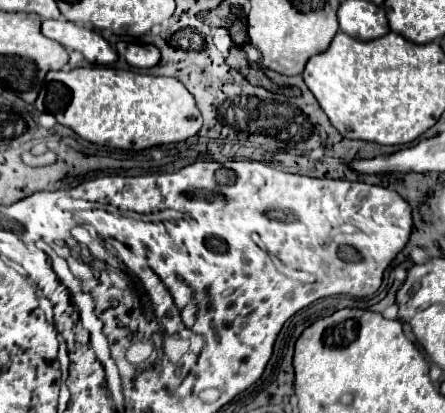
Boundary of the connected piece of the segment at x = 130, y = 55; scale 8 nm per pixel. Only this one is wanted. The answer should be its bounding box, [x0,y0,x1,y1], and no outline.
[126,43,160,67]

